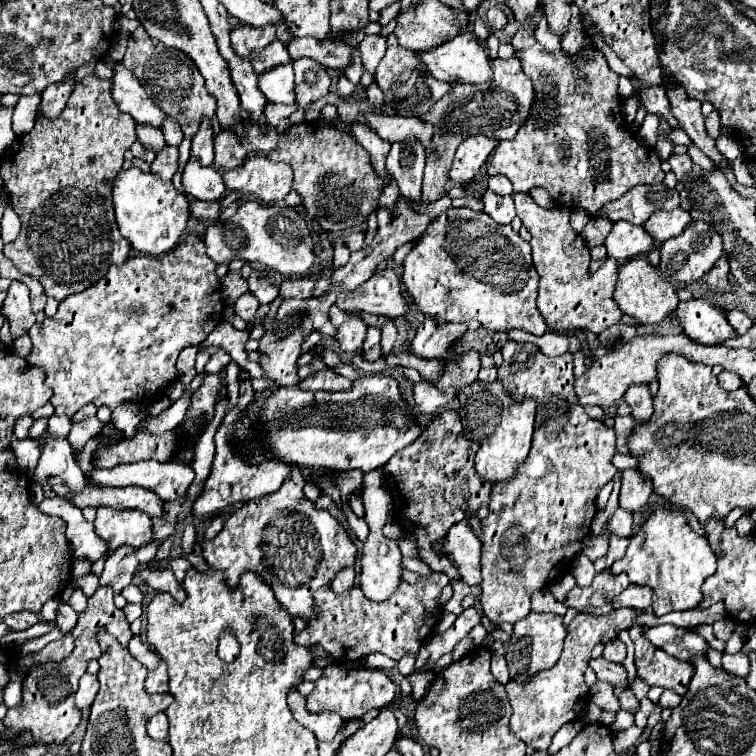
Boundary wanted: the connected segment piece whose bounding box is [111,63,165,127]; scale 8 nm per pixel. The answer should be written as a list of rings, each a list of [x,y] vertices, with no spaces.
[[[115,63],[111,77],[111,97],[119,105],[121,111],[129,113],[137,123],[147,123],[153,127],[161,127],[165,113],[151,101],[141,83],[135,79],[123,63]]]

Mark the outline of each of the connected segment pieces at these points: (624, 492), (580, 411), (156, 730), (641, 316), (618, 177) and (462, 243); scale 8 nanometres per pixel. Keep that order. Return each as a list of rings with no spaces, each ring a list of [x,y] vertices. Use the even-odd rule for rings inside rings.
[[[627,469],[621,473],[621,493],[619,493],[619,507],[635,513],[639,511],[649,495],[651,495],[653,487],[651,487],[651,481],[647,483],[645,479],[639,477],[639,471],[635,469]]]
[[[505,341],[503,347],[501,347],[501,353],[503,353],[503,365],[499,367],[499,379],[503,381],[503,385],[511,391],[511,395],[515,399],[525,399],[525,397],[535,397],[537,399],[537,409],[539,409],[539,421],[537,421],[537,429],[535,429],[535,435],[533,435],[533,445],[531,445],[531,451],[529,451],[529,457],[527,461],[523,461],[523,467],[519,467],[519,475],[515,475],[515,479],[511,479],[511,483],[507,483],[507,487],[503,487],[501,493],[501,485],[493,485],[491,489],[491,503],[489,503],[489,517],[481,523],[483,527],[483,551],[481,551],[481,563],[483,563],[483,583],[481,583],[481,607],[485,611],[485,617],[489,617],[493,623],[501,625],[501,623],[515,623],[523,617],[527,617],[531,613],[531,595],[535,591],[541,591],[545,589],[549,583],[553,583],[559,575],[563,575],[565,571],[569,571],[569,565],[571,561],[575,559],[577,553],[581,553],[581,539],[585,537],[585,531],[583,527],[587,527],[587,535],[591,533],[591,521],[593,517],[597,515],[597,507],[595,507],[595,499],[599,495],[599,491],[613,479],[613,475],[617,473],[615,465],[611,463],[611,457],[615,453],[615,431],[605,427],[601,421],[589,417],[585,413],[585,409],[579,405],[579,399],[573,391],[573,355],[567,353],[567,355],[561,355],[561,357],[547,357],[543,355],[533,343],[511,343],[511,341]]]
[[[157,713],[147,721],[147,735],[151,739],[165,739],[167,737],[167,715]]]
[[[635,257],[617,263],[617,283],[615,283],[613,299],[617,301],[617,305],[625,315],[639,319],[643,325],[661,323],[663,319],[669,317],[669,311],[673,311],[679,303],[677,291],[671,285],[671,281],[665,279],[663,273],[657,267],[653,267],[647,257]]]
[[[525,23],[517,29],[511,39],[515,57],[521,61],[521,69],[531,77],[535,87],[535,103],[531,115],[517,131],[515,139],[499,141],[493,157],[487,165],[489,175],[505,175],[515,191],[529,191],[531,187],[543,187],[559,205],[569,209],[587,209],[589,215],[595,215],[607,201],[615,201],[625,195],[635,185],[657,185],[663,183],[665,171],[661,169],[661,159],[653,147],[643,147],[637,137],[633,137],[621,115],[621,95],[617,91],[619,77],[609,69],[605,57],[593,47],[585,47],[575,55],[569,53],[549,53],[535,39],[535,23]],[[583,59],[581,67],[575,67],[573,61]],[[561,145],[569,145],[569,157],[559,153]]]
[[[447,209],[435,217],[425,233],[415,241],[411,253],[403,261],[401,279],[417,309],[423,315],[439,319],[439,323],[477,321],[495,333],[523,329],[533,335],[543,335],[547,331],[547,323],[543,315],[539,315],[535,303],[539,275],[535,269],[529,269],[529,249],[531,245],[523,241],[511,225],[499,225],[487,213],[475,213],[471,209]]]

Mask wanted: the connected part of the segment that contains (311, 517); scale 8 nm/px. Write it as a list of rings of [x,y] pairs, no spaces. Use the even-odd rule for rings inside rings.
[[[291,465],[291,475],[283,481],[279,491],[245,503],[229,515],[215,539],[203,541],[203,559],[209,567],[221,569],[231,587],[239,585],[239,577],[245,571],[257,571],[273,585],[275,597],[283,609],[293,617],[299,615],[309,619],[315,615],[313,593],[331,583],[341,569],[351,567],[357,549],[327,509],[319,511],[303,497],[303,485],[305,479],[301,467]],[[269,571],[273,571],[271,577]]]

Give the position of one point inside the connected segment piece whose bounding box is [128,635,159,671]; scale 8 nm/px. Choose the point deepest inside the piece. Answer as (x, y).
(141, 652)

